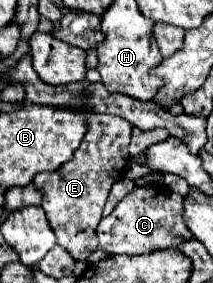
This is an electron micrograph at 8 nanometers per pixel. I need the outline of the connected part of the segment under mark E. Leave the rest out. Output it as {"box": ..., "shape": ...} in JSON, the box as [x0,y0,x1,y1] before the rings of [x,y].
{"box":[34,113,132,261],"shape":[[[88,113],[88,129],[90,135],[84,137],[80,147],[76,149],[72,161],[64,163],[60,169],[52,173],[38,173],[34,177],[34,185],[42,191],[42,209],[50,221],[58,237],[58,245],[64,247],[74,261],[86,261],[90,253],[98,249],[96,227],[102,219],[102,207],[108,199],[108,191],[116,179],[124,177],[128,157],[128,143],[132,125],[126,119],[116,115],[98,115]]]}

